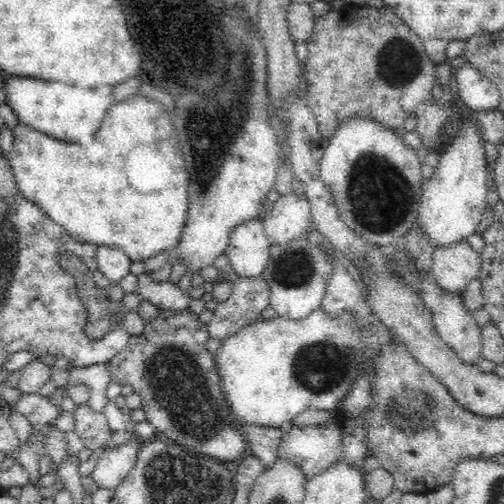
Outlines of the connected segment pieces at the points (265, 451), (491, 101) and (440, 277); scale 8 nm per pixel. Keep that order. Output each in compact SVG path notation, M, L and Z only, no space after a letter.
M248 423L240 425L239 431L246 439L252 455L257 456L267 467L270 467L279 458L278 449L290 426L291 424L288 423L278 428L270 428Z
M470 64L457 69L453 88L455 97L472 110L489 111L499 105L497 86Z
M466 239L436 246L431 272L442 291L462 293L481 274L481 254Z

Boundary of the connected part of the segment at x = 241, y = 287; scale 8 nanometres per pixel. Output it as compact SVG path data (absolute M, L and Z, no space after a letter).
M262 276L236 277L232 296L218 306L208 324L210 337L224 344L252 326L270 305L270 284Z

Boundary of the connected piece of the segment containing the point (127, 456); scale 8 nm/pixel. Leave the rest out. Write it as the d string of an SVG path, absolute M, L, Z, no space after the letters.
M128 441L118 446L104 448L91 473L95 488L115 489L134 468L143 446L144 443Z

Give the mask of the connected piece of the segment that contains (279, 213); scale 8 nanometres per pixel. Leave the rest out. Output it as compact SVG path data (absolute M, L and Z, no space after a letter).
M292 193L274 203L263 225L271 245L285 245L306 236L309 222L311 212L308 199Z

